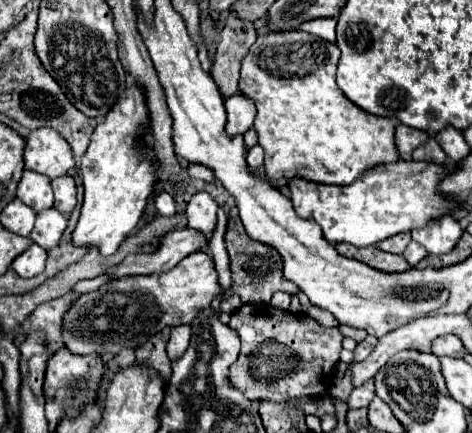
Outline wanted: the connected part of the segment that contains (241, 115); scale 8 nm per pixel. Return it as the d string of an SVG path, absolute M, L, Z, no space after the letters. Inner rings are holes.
M234 94L226 100L226 114L228 114L228 122L226 122L226 134L228 136L240 136L246 134L246 130L252 128L254 116L256 116L256 108L252 100L244 100L242 94Z

